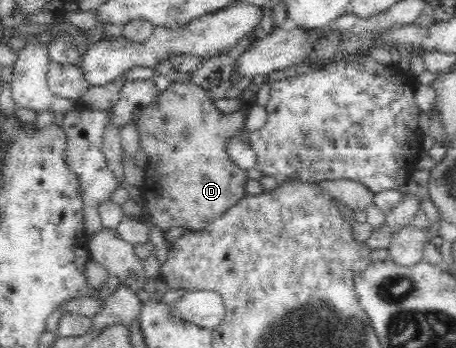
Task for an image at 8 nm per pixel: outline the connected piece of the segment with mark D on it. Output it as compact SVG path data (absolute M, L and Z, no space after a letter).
M174 81L156 101L141 112L135 124L141 150L148 155L145 181L140 187L145 203L142 214L148 214L151 222L162 231L172 226L188 229L206 228L210 221L217 219L227 208L245 197L242 182L247 179L245 171L240 170L224 153L228 138L239 136L245 129L246 114L239 108L236 112L223 115L218 112L207 92L193 81Z

